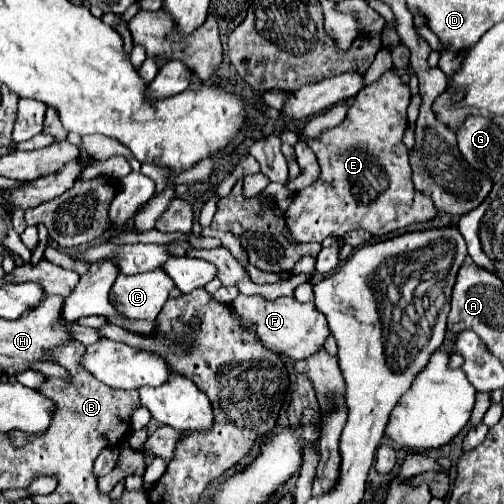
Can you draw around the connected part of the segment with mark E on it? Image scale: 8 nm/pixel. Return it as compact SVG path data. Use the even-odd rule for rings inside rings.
M386 70L380 80L376 80L374 84L366 86L364 90L360 90L360 92L356 94L356 102L350 106L344 122L340 122L340 124L334 126L334 128L324 130L318 138L304 138L302 132L296 132L296 134L298 134L298 140L304 140L304 142L312 148L312 152L316 154L318 166L320 166L320 176L316 178L316 182L310 184L310 186L304 188L304 190L298 190L298 192L294 194L292 204L290 204L288 210L284 212L286 226L288 226L288 230L292 232L292 236L294 236L298 242L322 242L322 240L328 238L328 236L340 236L340 238L342 238L342 236L344 236L346 232L350 232L350 230L368 230L372 236L384 236L384 234L390 234L390 232L394 232L394 230L406 228L406 226L410 226L410 224L414 224L414 222L428 222L428 220L432 220L432 218L438 216L438 210L436 210L434 202L430 200L430 196L424 194L424 192L418 192L418 190L414 188L414 184L412 184L412 168L410 168L410 164L408 164L408 148L402 144L402 136L404 136L406 126L408 126L408 120L406 120L406 108L408 108L408 104L410 104L410 90L408 90L408 86L404 86L404 84L400 82L400 78L398 78L392 70Z

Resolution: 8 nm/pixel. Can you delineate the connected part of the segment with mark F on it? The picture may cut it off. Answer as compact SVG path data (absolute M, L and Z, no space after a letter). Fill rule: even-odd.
M238 294L230 304L230 312L238 316L240 326L248 328L250 332L256 334L256 338L268 348L270 352L294 358L294 360L304 360L312 356L318 348L324 346L324 340L330 334L326 318L316 310L312 302L296 302L294 298L276 298L276 300L266 300L264 296L244 296Z

